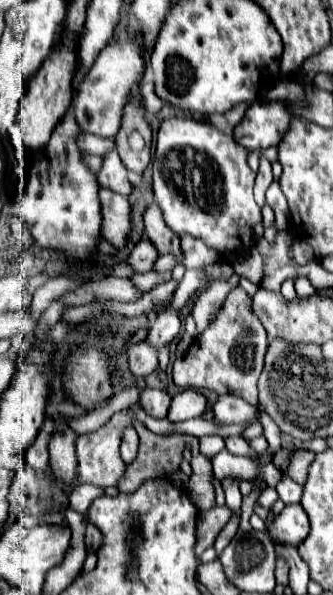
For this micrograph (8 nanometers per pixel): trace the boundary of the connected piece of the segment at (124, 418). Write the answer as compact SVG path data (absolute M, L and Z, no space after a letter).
M128 407L120 413L114 413L110 417L110 421L100 427L98 431L94 433L88 433L88 435L80 435L78 441L76 441L76 457L78 457L78 465L76 465L76 477L72 483L64 483L60 481L54 471L52 471L52 463L48 461L46 469L44 469L44 475L46 479L58 487L60 491L64 491L66 495L70 495L78 485L84 485L84 483L92 483L92 485L98 485L98 487L116 487L120 483L120 479L124 477L126 473L126 463L122 461L120 457L120 443L122 443L122 435L124 435L124 429L128 427L134 427L134 411Z

